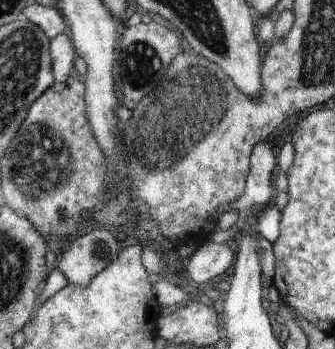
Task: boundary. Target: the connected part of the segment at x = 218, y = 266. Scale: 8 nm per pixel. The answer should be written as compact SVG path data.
M210 241L201 242L193 253L186 267L190 277L200 284L201 288L209 286L210 279L218 277L234 262L235 251L224 244Z

